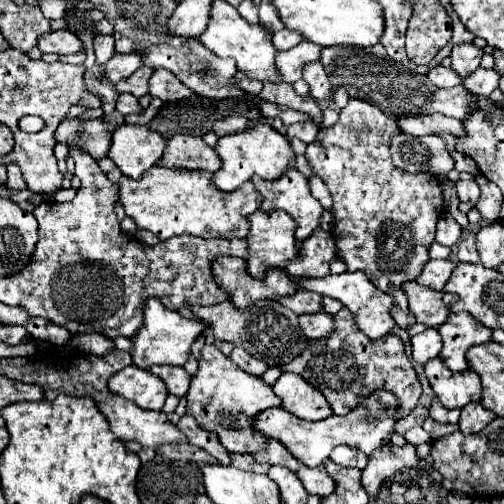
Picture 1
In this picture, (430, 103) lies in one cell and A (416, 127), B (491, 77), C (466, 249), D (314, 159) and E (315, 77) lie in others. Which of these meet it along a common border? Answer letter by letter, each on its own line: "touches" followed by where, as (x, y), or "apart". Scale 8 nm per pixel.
A: touches (432, 113)
B: touches (468, 90)
C: apart
D: touches (374, 105)
E: touches (327, 75)

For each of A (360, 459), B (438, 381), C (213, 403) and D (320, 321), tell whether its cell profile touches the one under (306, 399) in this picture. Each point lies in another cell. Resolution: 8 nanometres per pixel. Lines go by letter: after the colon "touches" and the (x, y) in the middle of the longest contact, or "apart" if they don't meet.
A: apart
B: apart
C: touches (277, 396)
D: apart

